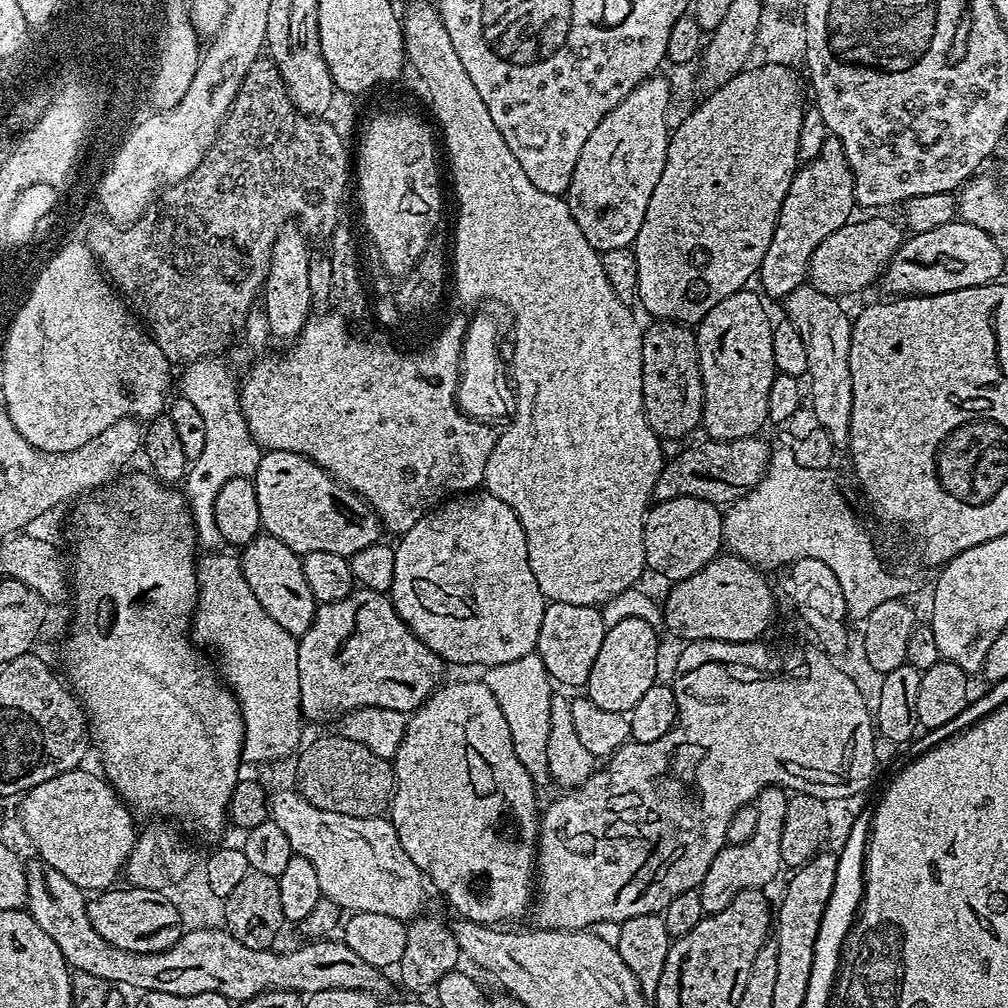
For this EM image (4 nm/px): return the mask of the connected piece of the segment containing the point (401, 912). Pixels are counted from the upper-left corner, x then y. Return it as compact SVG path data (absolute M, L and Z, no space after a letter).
M295 787L271 793L270 818L286 830L293 853L313 864L321 897L334 902L345 913L390 914L390 918L405 922L423 913L420 911L424 908L426 877L410 862L410 854L402 850L391 819L334 814L306 802Z

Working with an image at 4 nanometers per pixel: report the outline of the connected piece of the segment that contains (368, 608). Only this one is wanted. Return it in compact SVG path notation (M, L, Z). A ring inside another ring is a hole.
M357 587L346 598L338 598L338 602L319 605L310 630L298 638L300 711L305 721L335 721L356 708L385 708L411 714L441 687L444 668L445 661L402 622L398 610L394 610L391 595Z

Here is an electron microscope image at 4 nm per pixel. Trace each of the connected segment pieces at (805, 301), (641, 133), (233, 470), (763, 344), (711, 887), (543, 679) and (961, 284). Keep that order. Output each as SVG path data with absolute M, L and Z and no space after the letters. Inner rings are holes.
M805 282L792 289L783 297L783 315L798 330L802 343L806 345L808 371L806 373L806 392L812 395L812 412L816 415L815 423L824 428L832 439L833 444L844 446L848 443L850 430L850 406L852 405L852 379L850 378L850 338L852 337L852 320L844 313L839 299L822 294L822 290L814 290L812 285Z
M653 74L642 81L602 118L586 138L575 162L566 199L579 229L586 234L590 246L601 254L635 243L650 195L665 169L670 135L666 118L672 88L667 78L660 75Z
M248 350L246 354L238 354L238 362L216 360L196 366L190 363L183 367L184 372L178 378L179 395L189 399L205 420L205 445L202 446L202 453L189 465L188 475L184 479L184 493L196 528L197 543L206 550L217 549L223 543L215 514L215 503L222 486L230 478L254 476L263 456L260 445L250 436L244 412L234 398L232 376L236 374L236 368L246 362L246 356L250 356Z
M741 290L730 294L730 298L722 298L722 302L718 302L714 310L707 312L694 328L704 391L702 428L714 440L737 440L755 436L761 431L759 428L763 424L769 423L766 398L770 394L770 382L774 382L778 374L774 366L774 349L770 346L773 321L768 320L761 293L748 291Z
M766 788L754 801L758 810L758 830L754 838L741 844L725 843L724 849L710 862L706 878L698 889L702 898L702 910L711 914L730 906L733 896L748 888L763 889L779 872L782 872L782 822L786 818L789 793L782 788Z
M535 654L523 656L514 662L487 669L483 675L482 683L490 690L490 694L494 694L498 706L502 706L502 715L506 718L506 726L510 726L510 742L514 742L514 754L518 754L518 762L522 762L533 778L539 777L539 772L547 773L546 742L554 684L546 666L542 666L542 658Z
M954 219L950 222L946 222L942 226L938 226L934 230L926 230L925 232L914 232L911 233L905 239L904 243L900 245L900 249L897 250L894 255L892 255L892 261L887 264L880 273L878 277L878 284L881 284L882 287L885 288L887 295L889 297L895 298L897 296L933 296L934 294L946 294L950 290L966 290L967 288L973 288L974 286L982 286L983 284L991 284L993 282L999 281L1001 279L1000 276L1004 272L1004 252L1000 249L1000 244L995 235L991 232L987 232L986 230L978 230L978 226L970 226L962 219Z

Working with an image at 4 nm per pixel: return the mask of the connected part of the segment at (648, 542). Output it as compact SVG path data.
M679 496L678 498L670 498L669 500L662 500L653 503L649 507L648 514L644 518L644 545L646 546L646 565L649 569L652 568L660 576L665 576L668 582L675 582L677 580L685 580L690 578L690 574L698 574L698 570L705 568L709 562L721 555L722 545L724 544L724 518L721 509L717 505L706 502L702 498L692 498L690 496Z

